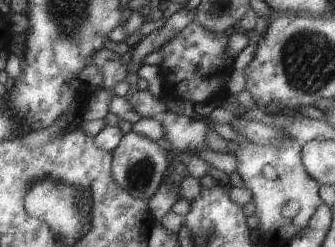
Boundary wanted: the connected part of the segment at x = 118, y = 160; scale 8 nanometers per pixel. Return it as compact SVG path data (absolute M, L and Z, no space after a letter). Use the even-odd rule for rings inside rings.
M129 132L123 135L120 145L112 151L112 179L125 189L132 197L149 201L158 191L164 173L168 169L168 157L164 147L158 145L156 141L136 133Z

